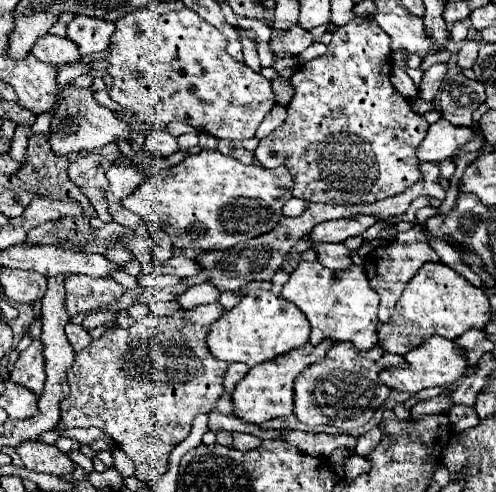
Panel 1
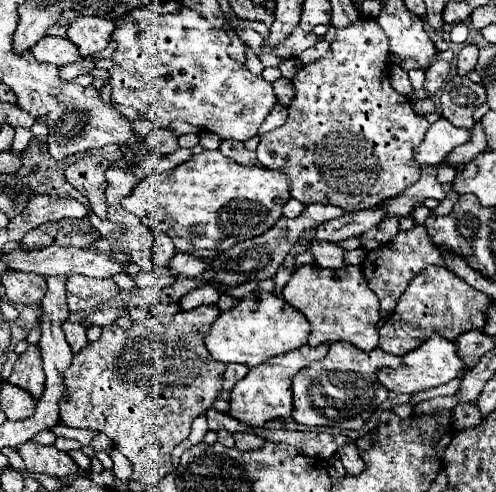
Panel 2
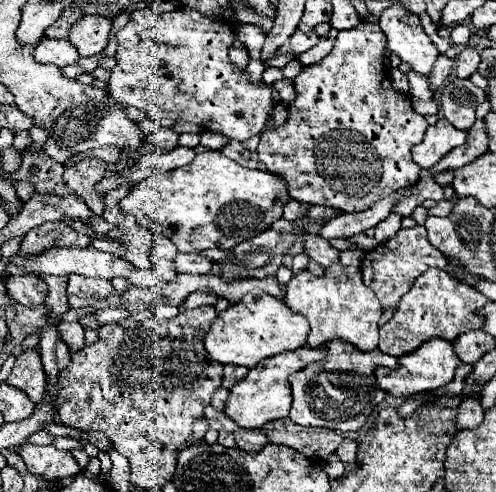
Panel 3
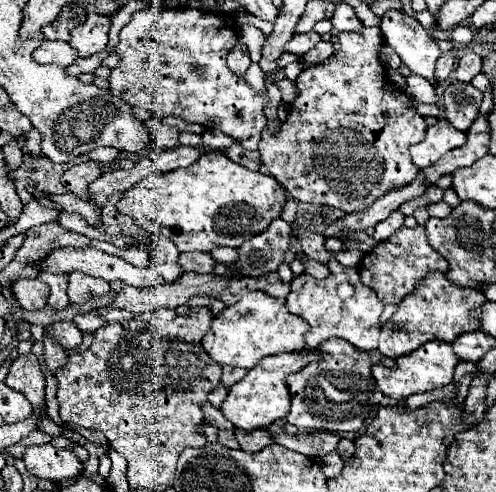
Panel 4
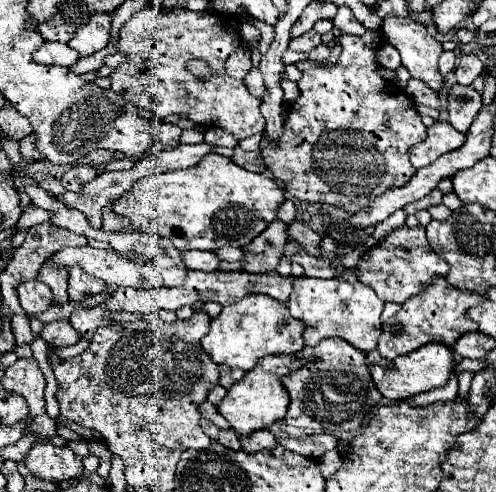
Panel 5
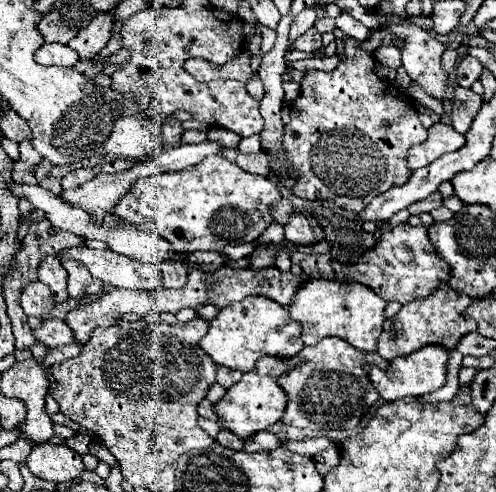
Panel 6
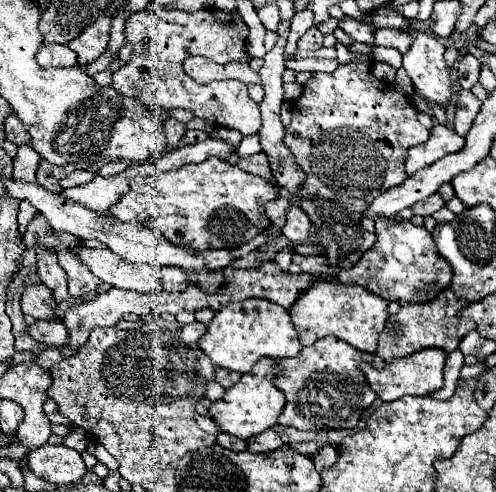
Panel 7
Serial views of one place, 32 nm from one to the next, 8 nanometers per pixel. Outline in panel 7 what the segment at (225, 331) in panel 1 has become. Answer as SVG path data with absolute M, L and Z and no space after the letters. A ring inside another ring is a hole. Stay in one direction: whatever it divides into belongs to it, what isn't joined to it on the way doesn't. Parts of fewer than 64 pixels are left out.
M252 298L238 304L228 304L220 312L216 312L212 322L208 324L206 334L198 340L198 346L206 352L206 356L210 356L216 366L240 374L250 372L260 358L294 358L302 350L296 328L292 328L288 310L268 300Z

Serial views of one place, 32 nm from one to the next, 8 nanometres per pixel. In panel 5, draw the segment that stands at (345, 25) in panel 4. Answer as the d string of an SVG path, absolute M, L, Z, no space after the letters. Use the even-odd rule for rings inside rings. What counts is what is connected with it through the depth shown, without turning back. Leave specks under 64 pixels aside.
M346 6L338 8L338 14L334 18L334 26L340 28L342 32L346 32L346 34L354 34L354 36L364 36L366 34L366 28L352 16L352 10L346 8Z

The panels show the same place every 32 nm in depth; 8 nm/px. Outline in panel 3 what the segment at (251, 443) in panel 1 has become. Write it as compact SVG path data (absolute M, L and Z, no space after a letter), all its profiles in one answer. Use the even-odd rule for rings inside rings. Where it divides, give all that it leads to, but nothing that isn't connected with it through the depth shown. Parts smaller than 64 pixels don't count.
M238 428L234 432L234 438L238 442L238 448L244 450L244 452L262 450L268 444L268 438L262 430L242 430L242 428Z

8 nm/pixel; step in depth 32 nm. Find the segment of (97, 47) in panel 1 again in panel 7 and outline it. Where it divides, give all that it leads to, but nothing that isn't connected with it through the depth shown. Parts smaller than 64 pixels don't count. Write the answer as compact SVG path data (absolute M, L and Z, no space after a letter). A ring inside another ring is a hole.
M100 16L90 28L86 28L76 40L70 40L68 48L78 54L78 64L88 66L104 54L110 42L110 16Z

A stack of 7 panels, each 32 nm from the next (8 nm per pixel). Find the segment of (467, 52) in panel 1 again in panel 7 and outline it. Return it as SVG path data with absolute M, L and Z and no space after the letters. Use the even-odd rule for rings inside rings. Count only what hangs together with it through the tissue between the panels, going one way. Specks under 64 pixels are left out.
M464 54L458 60L456 72L458 72L460 86L466 88L466 90L470 90L478 82L478 74L480 74L480 62L478 62L478 58L474 58L472 54Z

